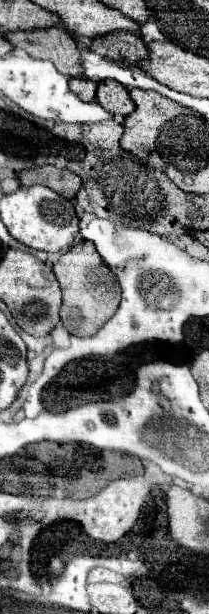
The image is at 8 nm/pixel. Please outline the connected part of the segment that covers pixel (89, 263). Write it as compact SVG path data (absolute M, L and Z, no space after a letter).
M77 240L71 250L61 254L53 266L53 274L63 292L61 322L73 336L93 336L117 312L121 302L119 282L115 274L103 264L99 252L91 242Z

